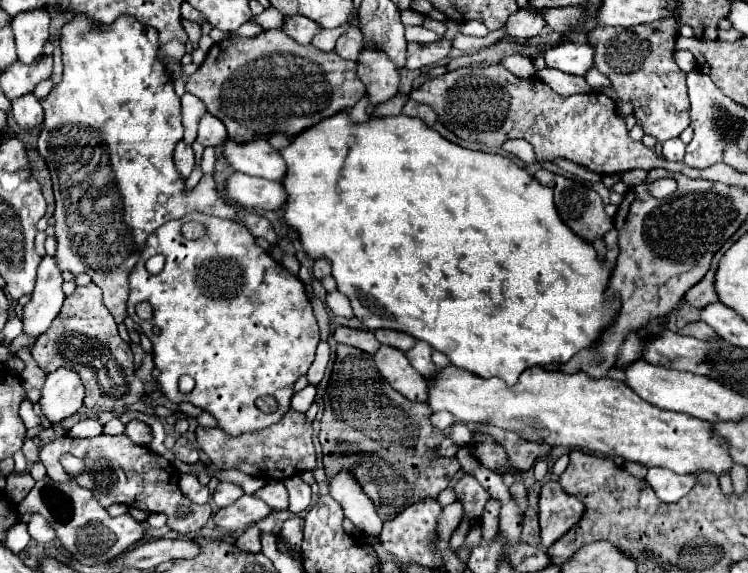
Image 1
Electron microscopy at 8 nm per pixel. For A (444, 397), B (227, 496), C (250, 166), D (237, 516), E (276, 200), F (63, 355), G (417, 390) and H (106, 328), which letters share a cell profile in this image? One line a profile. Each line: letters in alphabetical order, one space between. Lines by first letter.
A
B
C
D
E
F H
G

